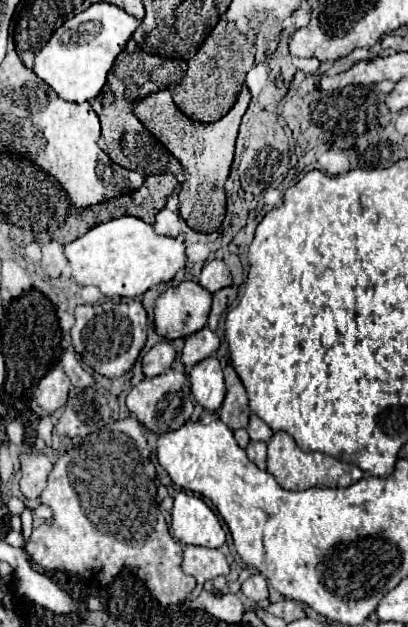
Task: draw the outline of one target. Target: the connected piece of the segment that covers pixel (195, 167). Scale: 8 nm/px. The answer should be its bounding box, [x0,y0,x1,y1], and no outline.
[134,84,250,232]

